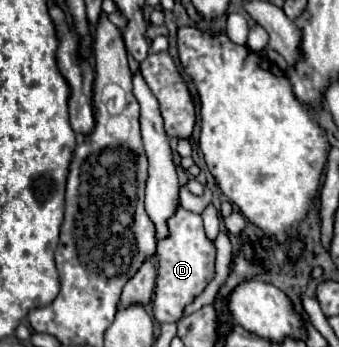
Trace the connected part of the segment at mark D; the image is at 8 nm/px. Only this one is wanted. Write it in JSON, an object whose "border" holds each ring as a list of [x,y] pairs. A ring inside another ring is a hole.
{"border":[[[177,204],[173,218],[167,222],[169,236],[157,244],[157,286],[153,298],[153,314],[159,322],[177,322],[187,304],[191,304],[205,286],[215,278],[215,244],[205,236],[201,214],[185,210]]]}

